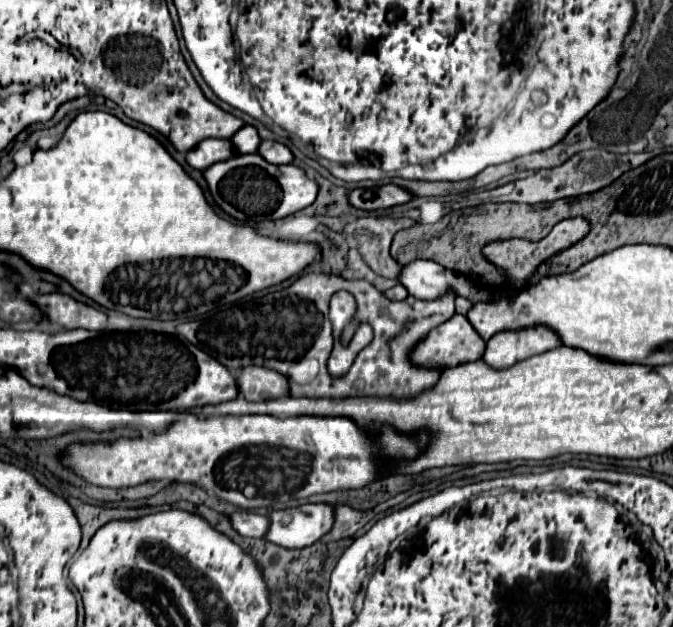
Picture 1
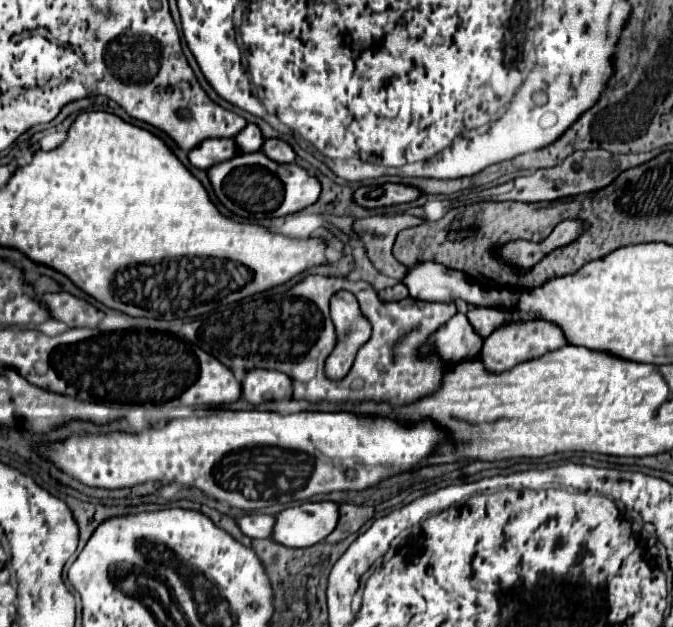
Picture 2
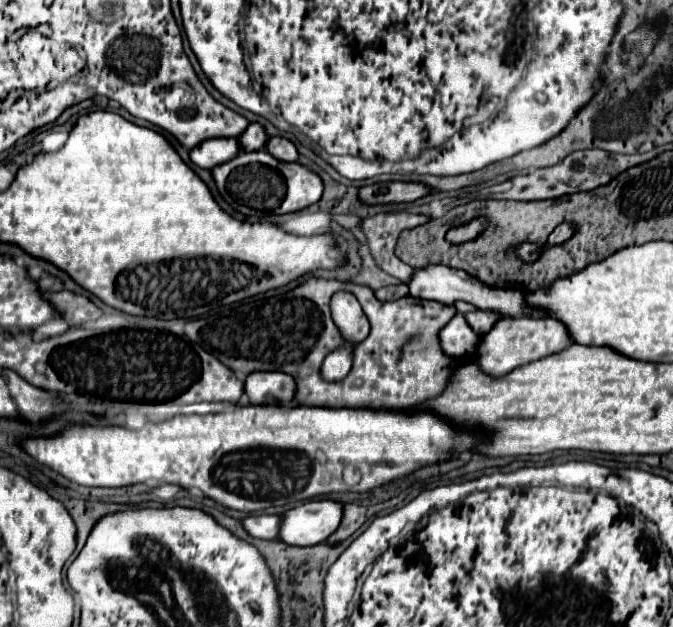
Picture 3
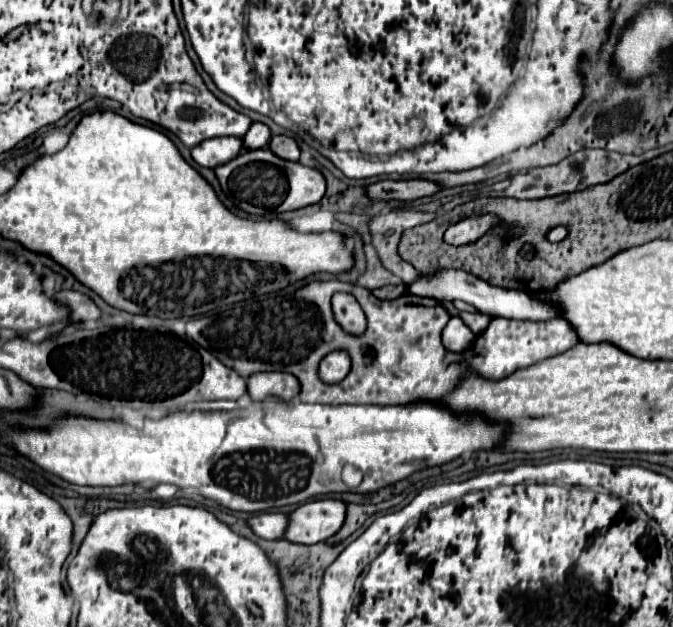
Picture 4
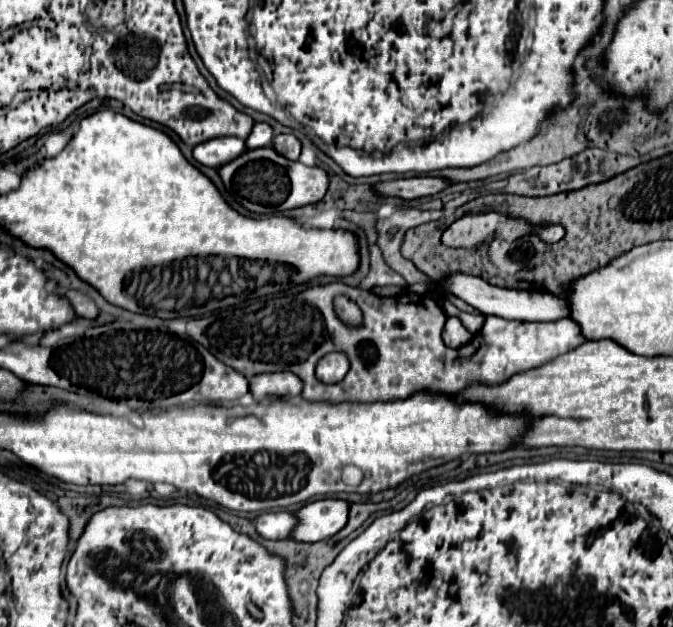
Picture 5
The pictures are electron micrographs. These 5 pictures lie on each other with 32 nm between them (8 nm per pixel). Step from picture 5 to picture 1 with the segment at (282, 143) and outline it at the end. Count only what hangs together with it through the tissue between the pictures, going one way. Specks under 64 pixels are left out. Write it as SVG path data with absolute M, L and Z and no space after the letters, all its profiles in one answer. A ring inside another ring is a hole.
M264 140L258 148L258 154L264 156L264 160L268 160L270 164L290 164L292 162L292 154L290 150L280 144L280 142L272 142L272 140Z

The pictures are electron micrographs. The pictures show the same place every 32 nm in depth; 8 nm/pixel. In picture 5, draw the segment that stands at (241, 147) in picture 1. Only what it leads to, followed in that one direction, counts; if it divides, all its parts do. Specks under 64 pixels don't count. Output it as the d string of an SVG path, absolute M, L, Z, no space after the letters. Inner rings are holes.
M254 124L252 132L248 134L246 148L264 148L272 144L272 128L268 124Z

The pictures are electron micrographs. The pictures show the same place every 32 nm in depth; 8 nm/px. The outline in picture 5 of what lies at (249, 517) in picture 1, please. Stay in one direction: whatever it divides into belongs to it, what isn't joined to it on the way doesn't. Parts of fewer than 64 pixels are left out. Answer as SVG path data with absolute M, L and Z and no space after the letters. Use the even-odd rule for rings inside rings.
M266 512L266 514L260 514L258 518L254 518L256 532L268 540L288 538L294 524L296 524L296 518L290 512Z

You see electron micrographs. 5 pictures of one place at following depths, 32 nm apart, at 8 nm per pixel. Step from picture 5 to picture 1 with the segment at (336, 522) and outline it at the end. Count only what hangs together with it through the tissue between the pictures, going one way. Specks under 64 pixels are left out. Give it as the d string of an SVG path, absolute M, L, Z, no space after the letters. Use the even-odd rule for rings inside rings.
M302 504L290 510L276 510L268 518L270 526L264 540L294 550L318 542L332 528L334 510L328 504ZM286 514L292 514L288 526L282 524Z

